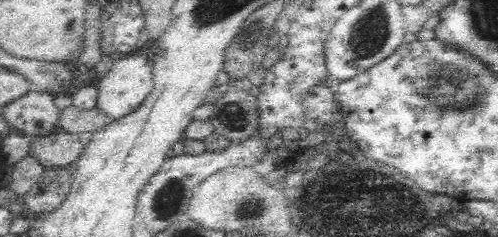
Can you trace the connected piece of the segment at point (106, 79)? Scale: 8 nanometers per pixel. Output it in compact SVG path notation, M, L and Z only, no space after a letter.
M134 53L129 58L114 61L110 71L98 82L97 90L97 108L107 113L112 121L131 114L153 90L151 58L136 56Z

